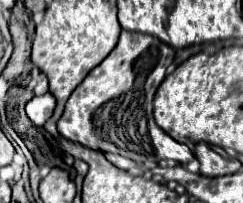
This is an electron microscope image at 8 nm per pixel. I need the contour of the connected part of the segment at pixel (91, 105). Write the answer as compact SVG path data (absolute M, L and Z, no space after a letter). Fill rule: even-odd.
M122 31L118 45L112 53L96 65L88 77L72 91L58 121L62 137L102 153L118 153L142 165L144 161L174 159L186 165L194 153L164 133L152 115L154 93L166 77L168 65L174 61L176 51L160 39L144 33Z

